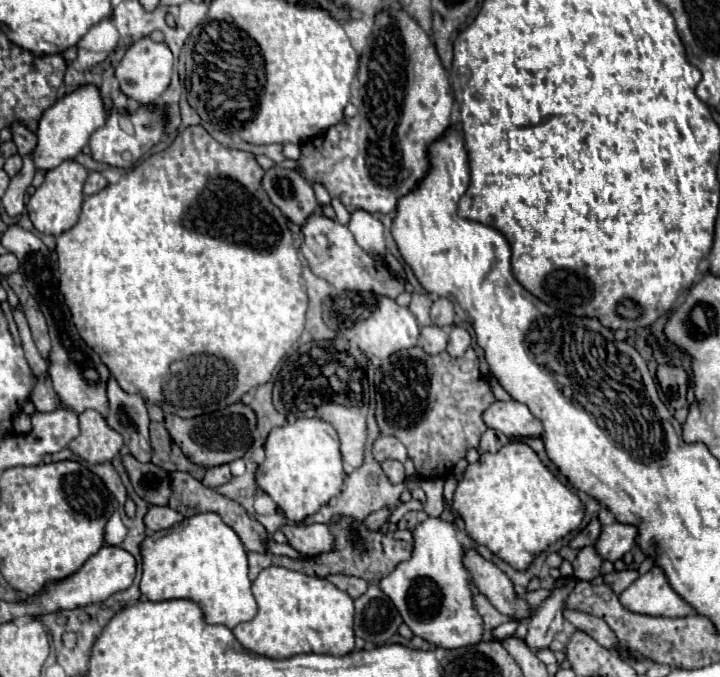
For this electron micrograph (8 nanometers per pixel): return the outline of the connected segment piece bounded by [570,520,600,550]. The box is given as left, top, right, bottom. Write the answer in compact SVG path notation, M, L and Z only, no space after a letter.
M592 520L592 522L570 542L570 546L572 546L574 550L580 550L580 548L584 548L584 546L592 546L592 544L596 544L598 536L600 536L600 522L598 522L598 520Z

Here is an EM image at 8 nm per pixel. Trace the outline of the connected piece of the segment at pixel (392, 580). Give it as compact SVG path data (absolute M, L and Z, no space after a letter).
M428 518L420 522L414 530L414 550L410 560L400 562L394 572L390 572L384 580L380 580L382 592L394 602L396 610L404 618L404 624L420 638L430 642L432 646L438 648L464 648L464 646L474 646L484 640L486 628L482 622L482 616L474 608L474 598L470 592L470 572L464 566L464 546L456 536L454 524L442 520L442 518Z

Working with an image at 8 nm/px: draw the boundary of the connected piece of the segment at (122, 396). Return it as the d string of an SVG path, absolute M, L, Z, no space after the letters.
M112 376L108 378L106 392L110 402L110 410L106 416L108 426L120 432L124 444L130 448L130 454L136 460L150 462L150 448L140 446L140 442L148 438L148 424L150 424L144 398L124 392Z

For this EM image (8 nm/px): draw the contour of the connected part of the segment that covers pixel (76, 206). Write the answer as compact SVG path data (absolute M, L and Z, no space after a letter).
M66 160L60 166L56 166L54 170L48 170L46 180L42 182L40 188L36 188L36 192L30 196L28 206L26 206L28 216L38 232L60 236L62 232L70 230L76 224L76 220L80 216L82 202L84 202L82 188L84 188L86 178L88 178L88 172L84 170L84 166L80 166L74 160Z

